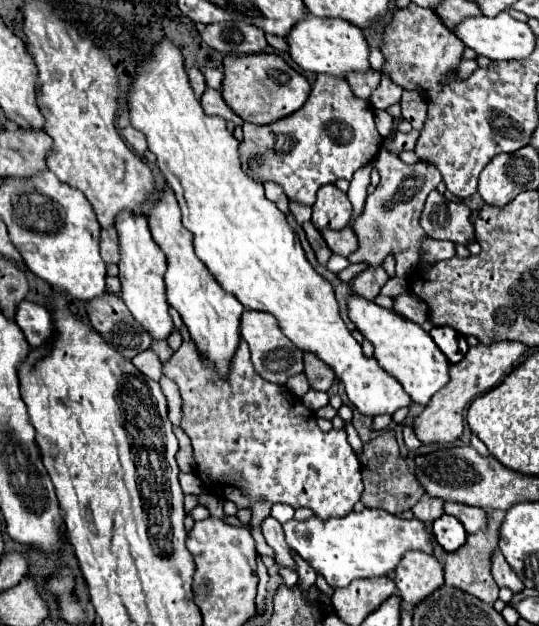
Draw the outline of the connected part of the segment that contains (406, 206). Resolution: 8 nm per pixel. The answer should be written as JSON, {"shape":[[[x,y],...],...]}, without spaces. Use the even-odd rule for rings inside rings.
{"shape":[[[384,146],[372,160],[372,164],[378,168],[380,184],[372,194],[368,194],[362,216],[350,222],[350,226],[358,234],[360,248],[348,260],[352,264],[368,262],[370,266],[378,266],[388,254],[394,254],[396,276],[406,278],[418,266],[418,244],[426,236],[426,232],[418,222],[420,210],[426,202],[426,196],[442,182],[442,174],[430,162],[404,164],[396,154],[392,154]]]}

